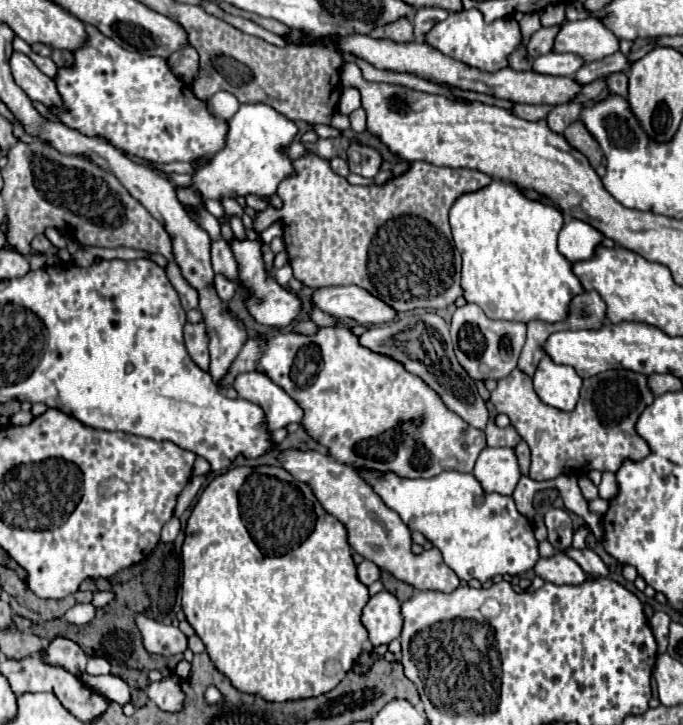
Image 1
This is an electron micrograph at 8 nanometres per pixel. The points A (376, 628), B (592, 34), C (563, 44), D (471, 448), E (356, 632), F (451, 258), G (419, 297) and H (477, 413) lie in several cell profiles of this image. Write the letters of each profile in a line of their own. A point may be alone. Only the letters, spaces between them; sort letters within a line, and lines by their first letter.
A
B C
D
E
F G
H

